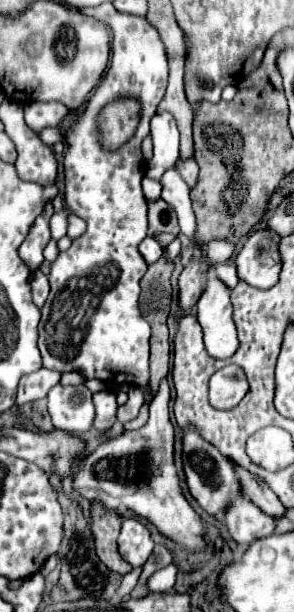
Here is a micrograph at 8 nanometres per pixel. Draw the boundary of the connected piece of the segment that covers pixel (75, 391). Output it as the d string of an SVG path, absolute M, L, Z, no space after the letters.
M54 385L48 391L48 413L54 427L86 433L94 423L92 393L86 385Z

